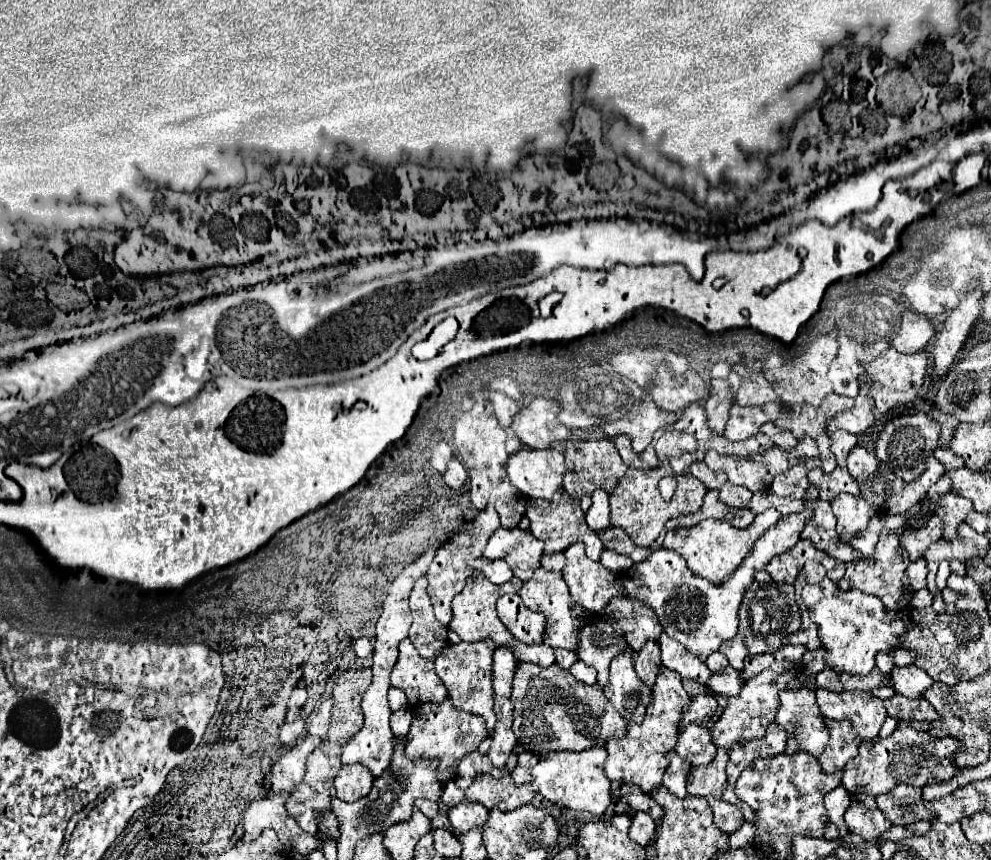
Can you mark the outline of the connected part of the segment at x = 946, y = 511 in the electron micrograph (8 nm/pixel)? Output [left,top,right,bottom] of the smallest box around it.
[935,493,973,539]

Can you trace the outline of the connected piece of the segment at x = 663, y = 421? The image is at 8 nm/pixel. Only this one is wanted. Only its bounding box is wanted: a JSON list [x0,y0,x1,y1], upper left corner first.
[601,395,675,453]

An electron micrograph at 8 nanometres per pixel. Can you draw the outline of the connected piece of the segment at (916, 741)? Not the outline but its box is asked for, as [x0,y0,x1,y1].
[841,725,959,797]

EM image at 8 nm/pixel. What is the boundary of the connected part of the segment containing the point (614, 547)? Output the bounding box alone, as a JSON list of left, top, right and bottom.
[597,527,635,557]

